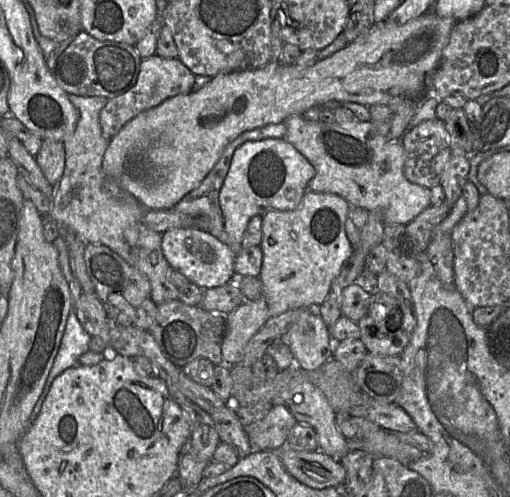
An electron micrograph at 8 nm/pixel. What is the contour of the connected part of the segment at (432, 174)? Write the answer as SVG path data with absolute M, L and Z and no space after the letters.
M438 118L424 121L408 129L400 141L405 151L404 176L406 179L428 189L439 185L451 157L445 122Z

